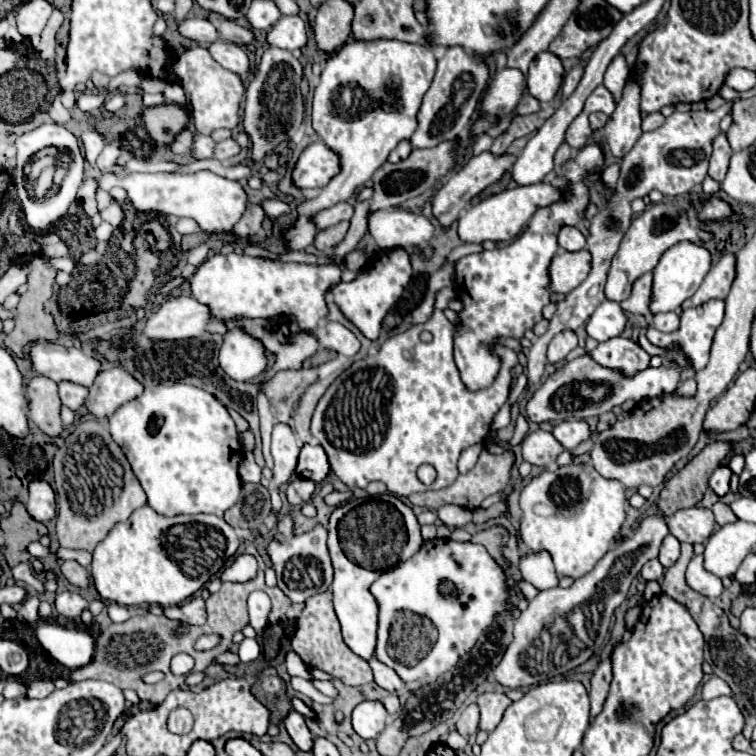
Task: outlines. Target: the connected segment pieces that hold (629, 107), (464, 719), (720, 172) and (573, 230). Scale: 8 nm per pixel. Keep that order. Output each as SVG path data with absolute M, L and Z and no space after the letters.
M628 81L624 87L624 95L616 105L616 111L608 117L604 125L606 143L614 157L624 157L638 137L640 129L640 87L634 81Z
M472 703L472 705L468 705L468 707L464 709L462 717L460 717L458 723L456 723L456 729L458 729L460 735L464 735L466 739L470 739L470 737L476 735L476 731L478 731L478 721L480 721L478 705Z
M720 133L716 139L714 139L714 151L712 151L712 157L710 157L710 169L708 169L708 175L722 183L724 177L726 177L726 171L728 171L728 165L730 165L730 157L732 157L732 149L728 145L728 139L724 133Z
M564 225L564 227L560 229L558 243L560 243L560 247L566 249L566 251L580 251L580 249L586 247L584 235L578 231L578 227L570 227L570 225Z

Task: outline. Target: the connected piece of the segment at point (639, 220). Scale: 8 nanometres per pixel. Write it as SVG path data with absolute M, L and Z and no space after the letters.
M658 203L658 205L652 205L650 209L646 209L640 217L636 217L632 221L628 233L624 235L624 239L620 243L618 253L612 259L612 265L610 265L610 271L608 271L608 277L606 277L606 289L604 289L606 299L608 301L616 301L616 303L628 299L634 281L638 277L642 277L644 273L652 271L658 265L662 253L666 249L670 249L672 245L676 245L680 241L704 243L710 237L712 237L710 233L690 225L686 209L680 207L678 203Z

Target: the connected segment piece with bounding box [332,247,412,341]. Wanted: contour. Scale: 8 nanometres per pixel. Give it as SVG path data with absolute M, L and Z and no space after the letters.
M380 249L376 251L370 259L368 259L368 267L364 267L356 279L352 281L340 281L334 289L332 289L332 297L334 303L340 307L340 311L344 313L344 317L354 323L364 337L368 339L378 339L380 327L382 327L382 319L384 315L394 307L394 303L400 299L404 287L408 285L410 277L412 277L412 265L410 265L410 255L404 249Z

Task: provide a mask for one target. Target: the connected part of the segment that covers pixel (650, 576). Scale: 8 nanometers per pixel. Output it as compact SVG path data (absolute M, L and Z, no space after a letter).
M650 559L650 561L642 567L640 575L642 575L644 581L660 581L660 577L664 575L664 567L660 565L658 559Z

